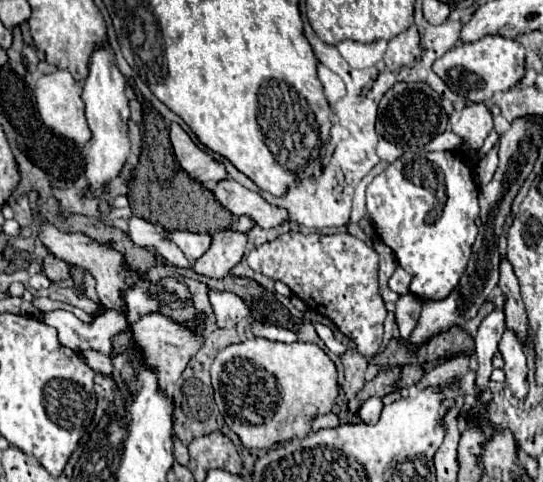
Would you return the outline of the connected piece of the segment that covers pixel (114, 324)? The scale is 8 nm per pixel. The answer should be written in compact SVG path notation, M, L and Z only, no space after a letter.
M68 311L44 313L42 321L62 335L64 347L70 347L72 351L84 351L90 347L104 355L110 355L112 351L112 335L126 329L126 315L120 311L106 311L94 317L88 325Z

